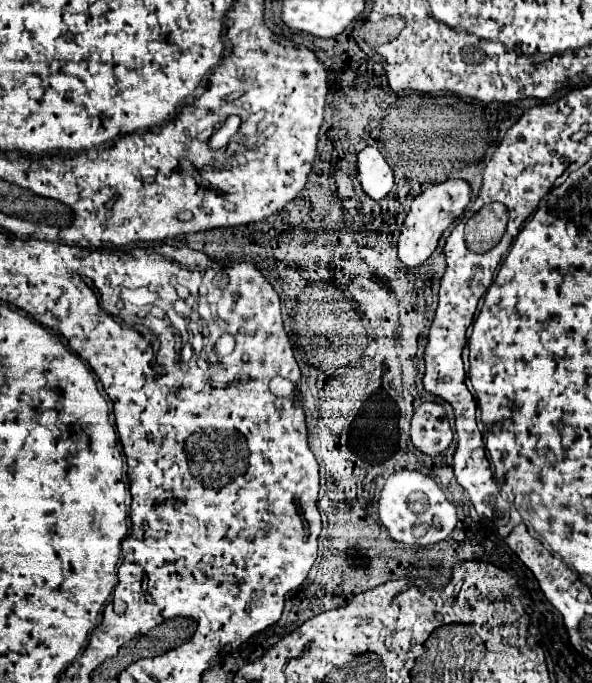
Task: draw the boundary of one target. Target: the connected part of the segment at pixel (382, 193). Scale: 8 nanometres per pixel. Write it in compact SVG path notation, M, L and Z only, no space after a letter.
M368 145L358 155L358 177L362 183L362 189L372 199L382 199L390 193L394 187L394 171L378 151L378 147Z

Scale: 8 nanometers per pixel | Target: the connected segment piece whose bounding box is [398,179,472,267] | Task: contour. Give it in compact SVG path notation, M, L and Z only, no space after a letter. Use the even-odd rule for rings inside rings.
M448 179L444 183L430 185L424 193L420 193L406 215L400 239L398 239L398 257L406 267L422 265L438 247L438 239L442 233L464 213L466 205L472 197L472 185L466 179Z

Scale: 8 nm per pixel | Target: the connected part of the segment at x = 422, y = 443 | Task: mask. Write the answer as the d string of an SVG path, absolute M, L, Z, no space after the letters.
M424 401L412 415L410 439L426 455L438 455L452 443L446 411L436 401Z

